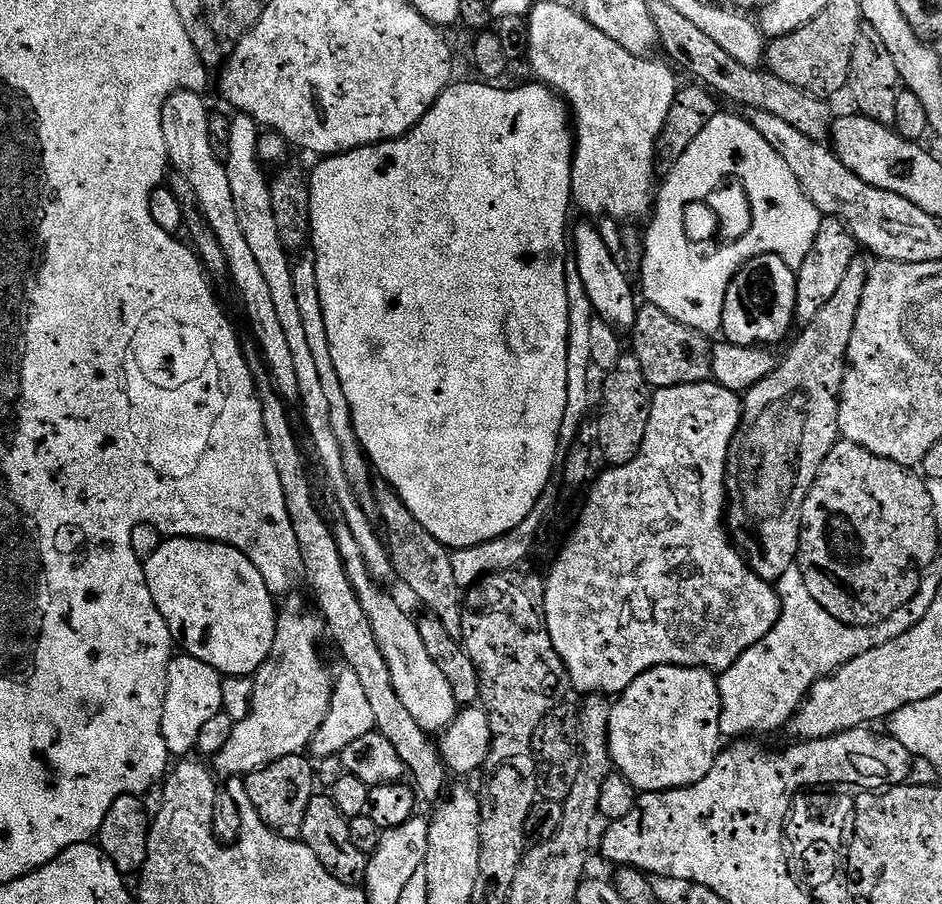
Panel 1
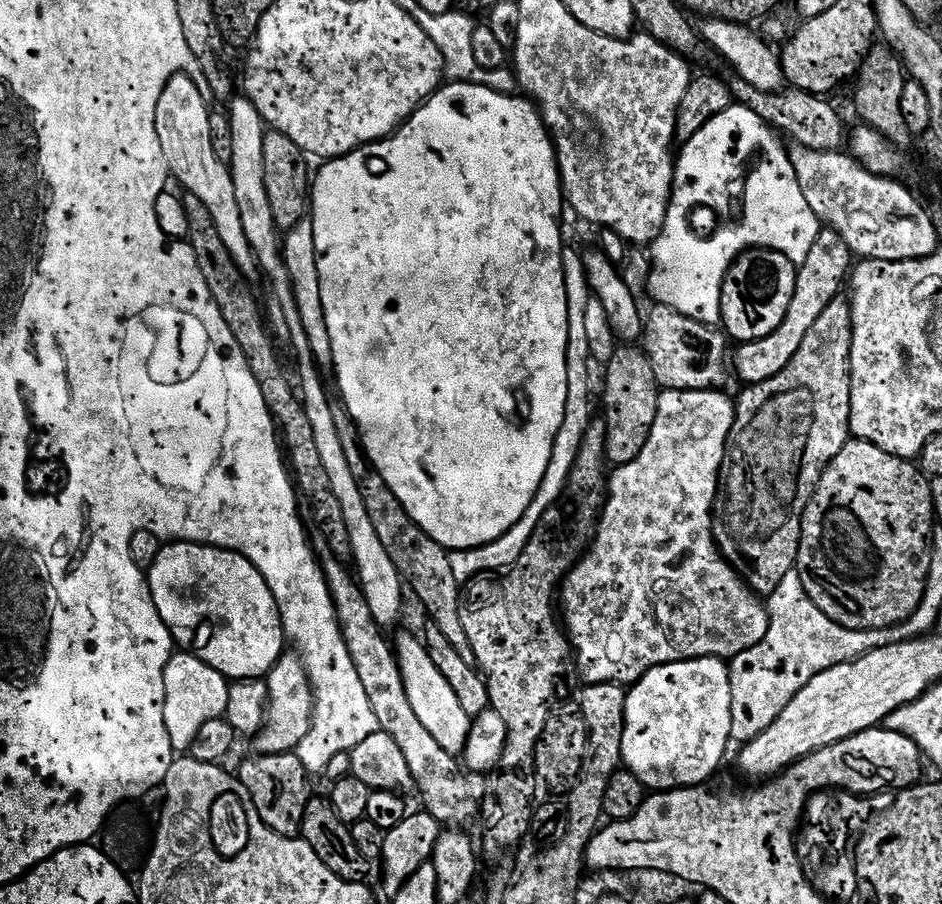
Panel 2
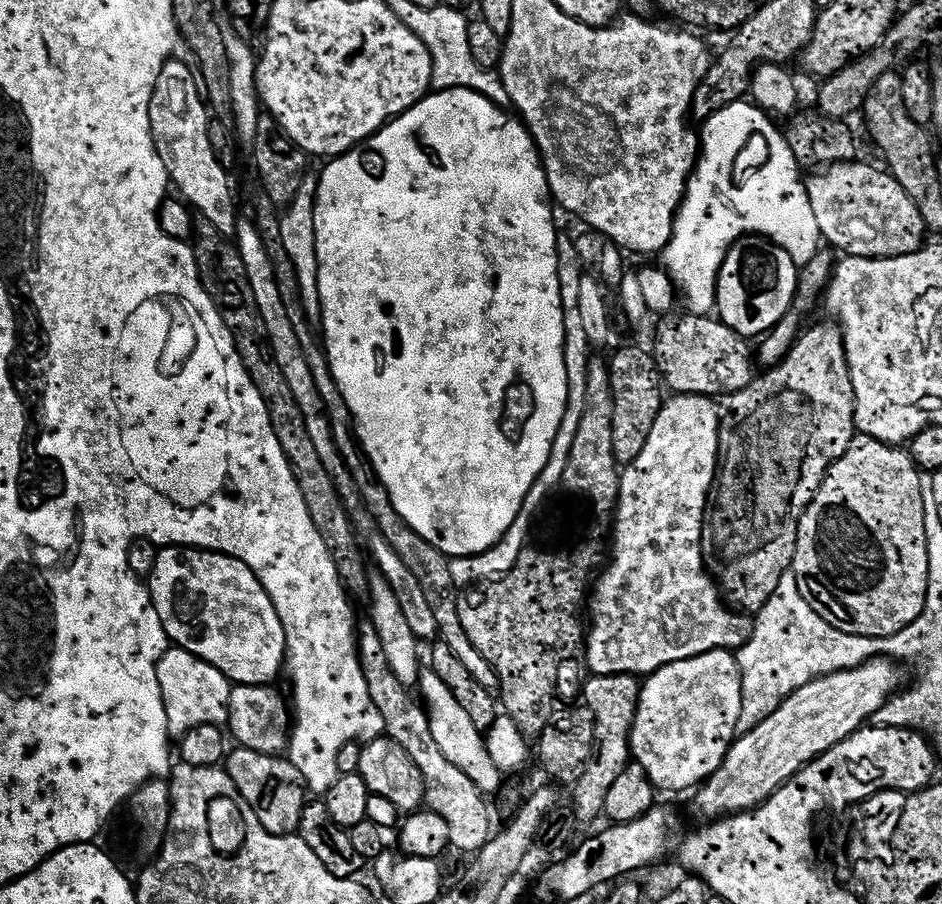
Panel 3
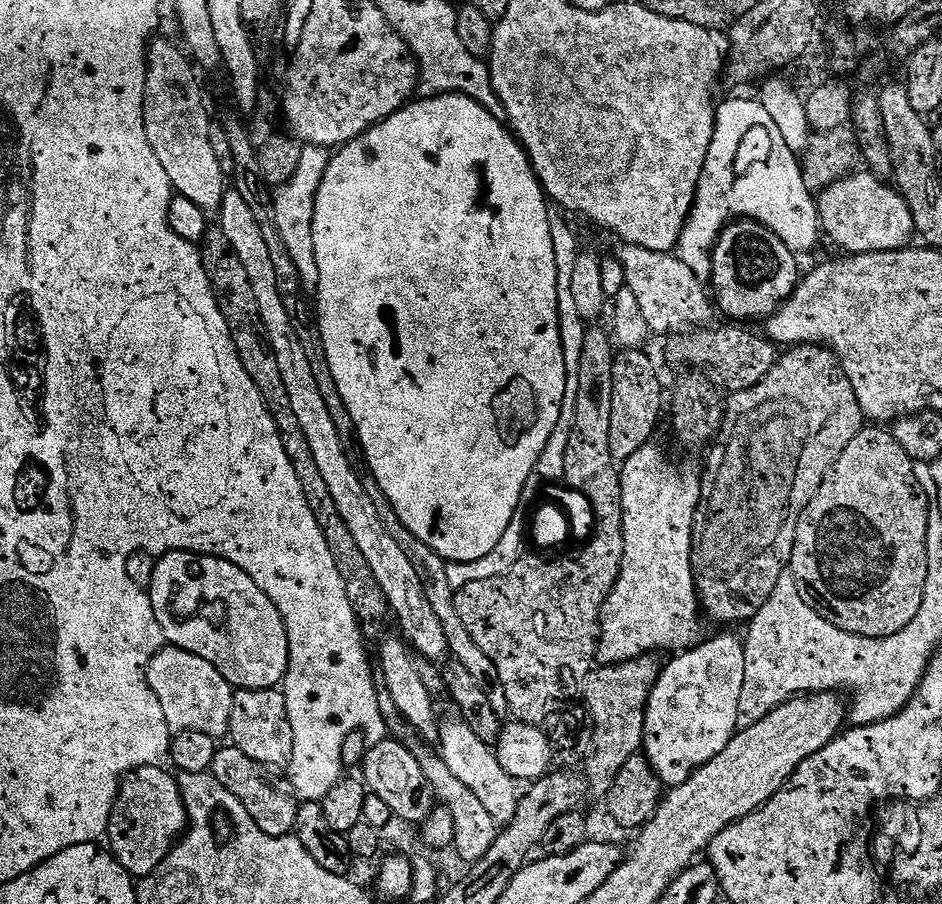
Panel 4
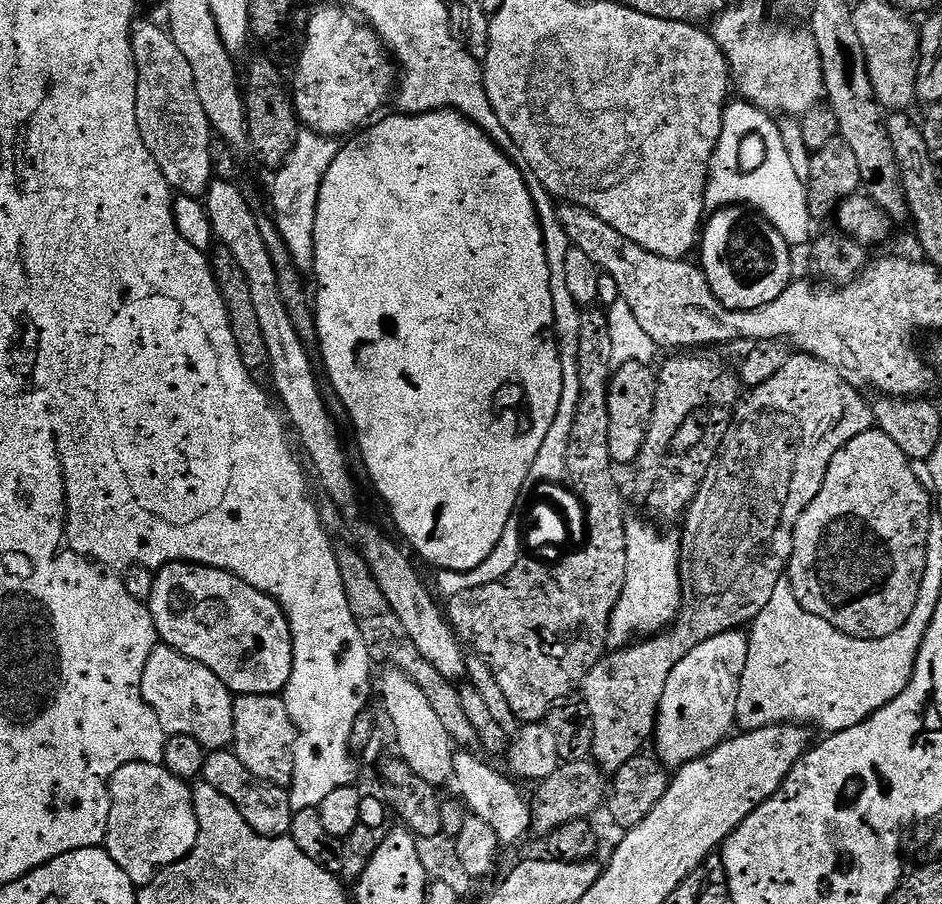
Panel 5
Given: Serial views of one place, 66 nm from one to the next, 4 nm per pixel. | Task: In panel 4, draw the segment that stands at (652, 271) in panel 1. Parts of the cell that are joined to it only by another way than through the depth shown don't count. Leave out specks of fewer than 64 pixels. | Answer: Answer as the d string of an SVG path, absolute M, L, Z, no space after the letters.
M759 99L728 100L716 109L716 129L706 154L704 169L700 175L700 186L696 189L696 200L692 204L692 214L684 224L678 238L674 255L683 262L692 275L708 278L712 274L712 253L709 251L720 238L729 222L737 218L757 220L765 224L791 252L803 254L822 240L820 211L816 208L814 194L804 181L804 169L798 156L791 152L782 138L781 131L774 126L773 119L766 114Z

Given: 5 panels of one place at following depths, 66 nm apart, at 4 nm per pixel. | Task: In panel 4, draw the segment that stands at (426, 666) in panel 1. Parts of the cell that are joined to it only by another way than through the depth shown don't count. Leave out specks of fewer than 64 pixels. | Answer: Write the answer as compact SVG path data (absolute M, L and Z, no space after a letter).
M459 718L448 720L445 724L443 721L439 725L439 744L438 754L446 762L446 766L450 766L454 778L463 782L474 793L474 798L478 798L482 806L486 806L490 818L494 818L500 826L511 822L520 804L520 796L516 792L518 784L510 778L510 774L506 774L506 770L502 770L502 762L498 762L493 745L482 742L482 738L478 738L478 734L474 734L474 730L470 730L470 726Z

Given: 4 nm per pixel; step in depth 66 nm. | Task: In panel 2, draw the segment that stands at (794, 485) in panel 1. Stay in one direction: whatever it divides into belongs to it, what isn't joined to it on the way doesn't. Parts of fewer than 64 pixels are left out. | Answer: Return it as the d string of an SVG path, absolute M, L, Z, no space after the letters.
M838 298L818 314L814 326L810 326L802 346L798 346L798 354L790 358L786 370L782 370L774 378L761 384L749 384L743 389L745 392L735 397L736 413L734 424L730 426L730 434L724 451L724 464L720 468L720 491L716 494L716 507L712 509L712 537L716 539L716 546L721 556L747 578L748 587L757 594L770 594L778 586L778 582L786 574L790 574L796 567L798 550L800 549L800 518L803 516L810 498L816 492L816 484L824 473L828 463L837 456L850 439L850 398L852 397L852 306L847 299Z

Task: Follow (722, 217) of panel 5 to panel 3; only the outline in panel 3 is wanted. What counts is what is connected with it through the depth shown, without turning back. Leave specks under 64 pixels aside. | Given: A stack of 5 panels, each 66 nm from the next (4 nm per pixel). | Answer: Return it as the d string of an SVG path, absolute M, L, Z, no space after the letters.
M747 235L740 237L739 240L733 243L732 247L729 248L727 254L724 256L724 261L720 267L720 273L716 279L716 307L715 311L718 313L719 320L727 326L730 330L734 330L739 336L745 338L755 338L763 337L765 334L772 331L776 327L776 323L779 322L781 318L788 312L793 311L794 301L796 298L796 290L798 287L798 265L792 261L790 254L786 250L782 250L776 244L772 243L770 240L765 240L762 236Z

